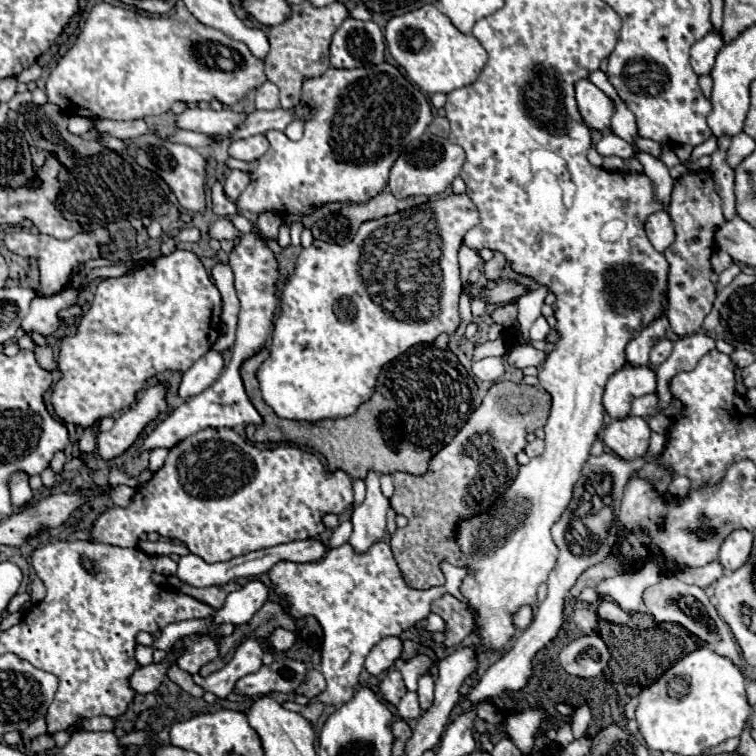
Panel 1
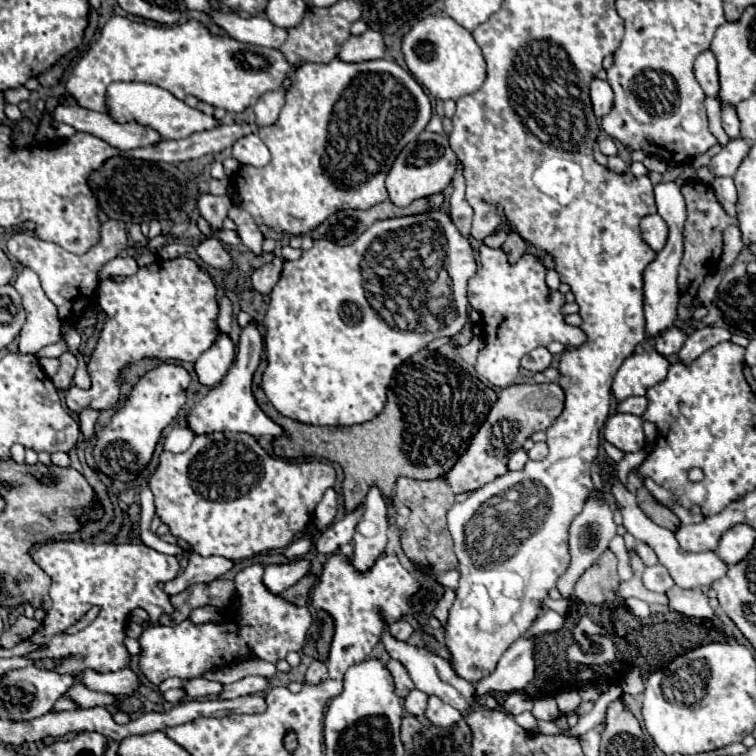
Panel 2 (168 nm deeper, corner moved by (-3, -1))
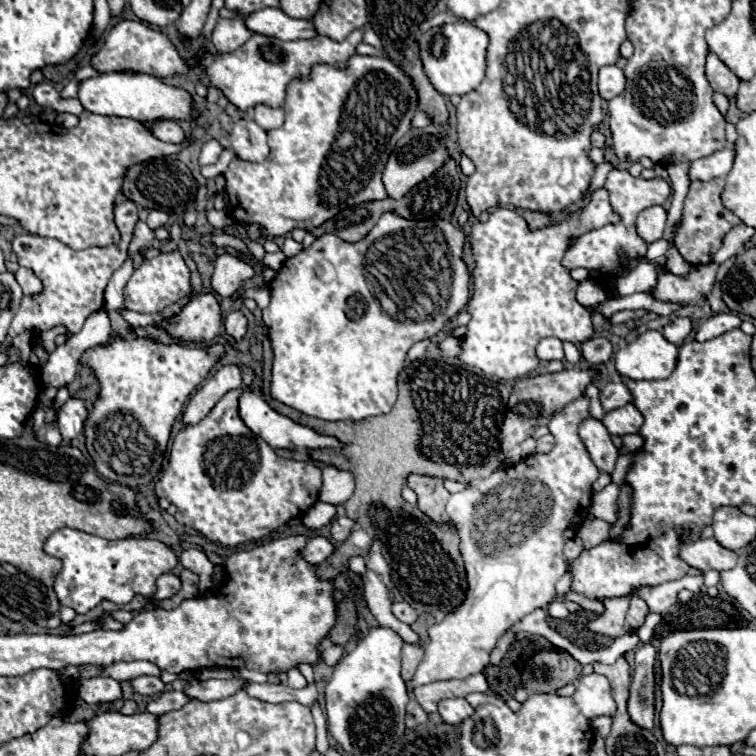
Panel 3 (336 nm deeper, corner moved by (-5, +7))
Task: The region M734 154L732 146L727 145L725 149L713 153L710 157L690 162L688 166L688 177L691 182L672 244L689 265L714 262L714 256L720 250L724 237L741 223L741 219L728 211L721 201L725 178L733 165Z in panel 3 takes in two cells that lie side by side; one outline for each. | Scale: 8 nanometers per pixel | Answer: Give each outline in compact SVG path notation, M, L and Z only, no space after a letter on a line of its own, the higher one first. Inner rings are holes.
M732 146L713 153L710 157L697 159L688 166L689 181L710 181L711 179L726 178L734 162Z
M725 178L710 181L690 182L689 191L684 199L681 219L675 228L672 244L689 265L702 265L714 262L723 239L729 231L741 223L741 219L728 211L721 201Z

